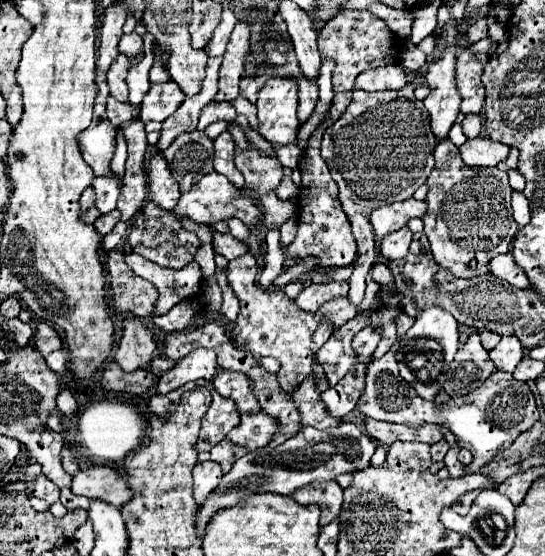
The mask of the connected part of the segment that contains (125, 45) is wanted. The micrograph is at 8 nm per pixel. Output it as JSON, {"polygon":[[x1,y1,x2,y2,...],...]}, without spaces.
{"polygon":[[135,31,129,35,123,35,119,41,119,51,127,55,133,61,139,61,143,57,143,39]]}

